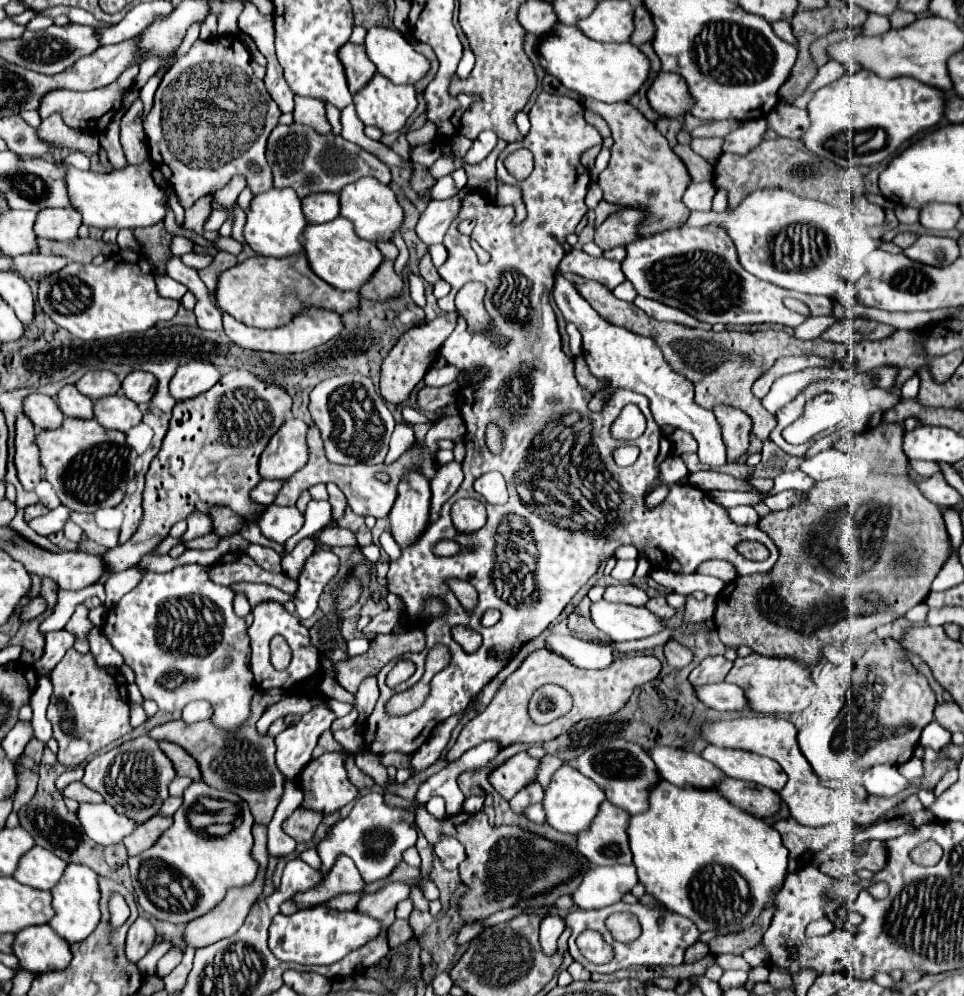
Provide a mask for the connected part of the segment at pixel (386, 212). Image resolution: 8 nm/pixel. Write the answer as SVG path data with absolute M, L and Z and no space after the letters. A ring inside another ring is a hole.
M365 176L365 178L349 184L349 188L343 188L339 192L339 200L341 200L341 216L353 222L357 236L363 240L391 242L393 234L399 232L403 226L405 212L403 212L401 204L397 202L395 192L389 186L381 184L379 180L373 180L373 176Z

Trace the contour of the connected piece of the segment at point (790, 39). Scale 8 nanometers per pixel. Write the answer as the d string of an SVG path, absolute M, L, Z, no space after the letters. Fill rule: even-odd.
M780 20L773 24L773 30L777 32L777 36L790 44L796 44L797 40L793 35L792 27L789 22Z

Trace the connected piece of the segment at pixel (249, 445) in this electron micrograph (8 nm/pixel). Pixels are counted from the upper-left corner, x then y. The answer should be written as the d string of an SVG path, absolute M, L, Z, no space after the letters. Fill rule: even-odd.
M233 370L225 374L213 388L205 394L199 394L191 400L181 400L173 408L173 418L169 422L169 432L163 440L159 454L153 458L151 468L147 472L147 484L143 490L143 520L133 538L113 550L105 550L101 554L107 574L101 576L99 584L105 584L109 576L133 568L141 562L141 558L155 550L155 546L169 536L169 530L175 522L187 520L189 514L201 512L209 516L213 506L227 506L247 522L257 522L265 510L263 504L251 500L251 490L263 480L259 476L259 458L267 448L271 436L285 422L285 414L291 412L291 396L283 388L275 388L273 384L265 384L257 380L251 372Z

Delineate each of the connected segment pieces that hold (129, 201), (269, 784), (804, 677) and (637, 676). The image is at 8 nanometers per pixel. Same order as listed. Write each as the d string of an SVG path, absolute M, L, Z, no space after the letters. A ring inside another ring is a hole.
M145 160L143 164L135 164L135 166L127 164L125 168L107 174L69 168L65 174L67 190L73 200L73 206L77 206L77 210L83 216L83 224L101 230L107 228L135 230L135 228L149 228L153 224L165 222L171 206L167 202L167 194L153 182L152 168L151 160Z
M183 720L177 722L167 722L163 726L157 726L149 732L151 738L157 740L167 740L173 744L179 744L181 748L185 748L201 766L203 766L203 782L217 788L217 790L229 790L235 792L237 796L241 796L251 812L257 824L267 826L275 814L275 808L283 796L283 776L279 772L279 768L275 766L275 744L271 736L259 736L255 730L255 724L249 724L249 728L245 732L221 732L219 728L215 728L209 720L205 722L197 722L197 724L185 724Z
M749 654L741 660L735 660L725 682L737 684L745 692L749 708L759 714L801 712L811 704L811 696L815 690L815 684L811 682L809 672L801 668L793 658L767 658L757 654Z
M547 648L535 650L523 660L521 668L517 672L513 672L509 676L509 680L505 680L505 684L495 694L495 698L489 702L489 706L483 712L479 712L473 720L467 722L467 726L461 730L459 738L455 740L451 750L445 754L445 758L449 756L449 762L453 762L465 750L469 750L469 748L473 748L485 740L491 740L491 738L499 740L505 746L515 744L515 742L543 744L547 740L553 740L553 738L565 734L569 728L573 728L577 722L581 722L585 718L601 718L601 716L609 716L609 714L619 712L627 704L633 690L637 686L643 686L643 684L655 680L659 670L661 670L661 662L655 656L643 656L643 654L615 660L605 670L581 670L581 668L569 664L563 656L557 656L555 652L551 652ZM545 682L569 688L571 696L573 696L573 710L567 712L565 716L545 724L545 726L539 726L529 718L527 702L529 702L533 690L537 690Z

